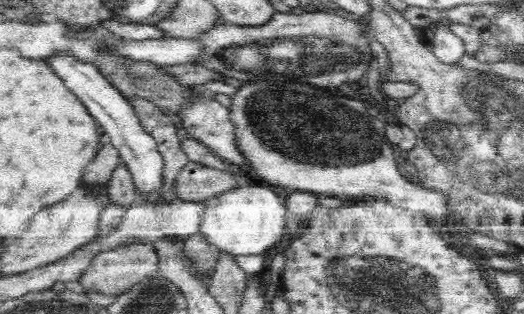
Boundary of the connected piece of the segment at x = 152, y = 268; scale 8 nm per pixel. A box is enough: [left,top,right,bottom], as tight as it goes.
[77,244,159,297]

